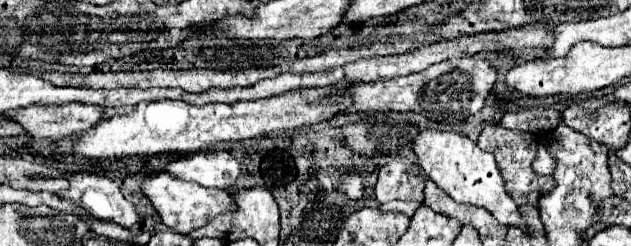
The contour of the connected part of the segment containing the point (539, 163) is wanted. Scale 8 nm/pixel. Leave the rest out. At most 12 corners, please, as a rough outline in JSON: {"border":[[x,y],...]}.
{"border":[[540,144],[534,160],[534,170],[552,174],[554,160],[544,144]]}

